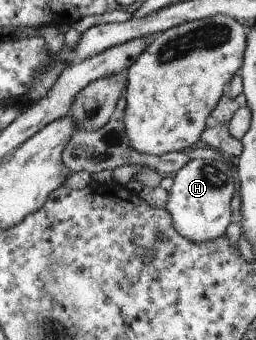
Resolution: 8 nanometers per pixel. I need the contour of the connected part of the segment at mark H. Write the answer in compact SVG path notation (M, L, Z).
M191 159L171 176L173 183L166 195L164 209L170 215L176 233L192 243L220 237L231 221L230 199L234 193L231 164L220 160Z

